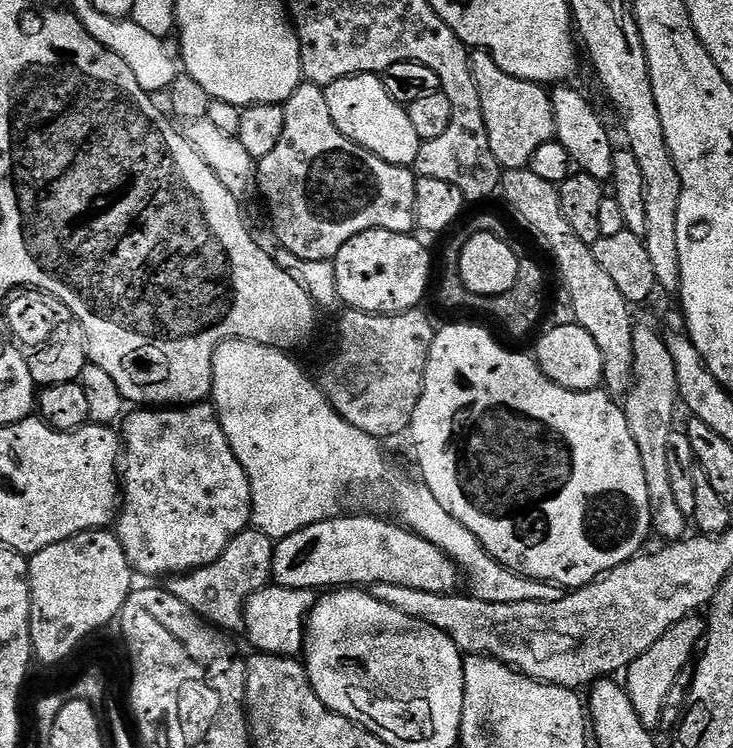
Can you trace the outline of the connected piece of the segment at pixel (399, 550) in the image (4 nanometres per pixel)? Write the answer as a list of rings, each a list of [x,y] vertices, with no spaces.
[[[345,514],[336,516],[332,520],[323,520],[317,524],[306,526],[302,530],[298,530],[298,534],[290,534],[286,538],[275,541],[276,549],[274,550],[274,558],[272,559],[272,580],[281,588],[307,588],[309,590],[335,590],[345,586],[371,586],[374,584],[393,584],[394,586],[410,586],[414,590],[426,590],[430,594],[452,594],[457,591],[456,588],[462,584],[462,573],[452,559],[446,554],[442,554],[442,550],[438,550],[438,546],[434,546],[434,542],[430,542],[426,538],[422,538],[417,532],[411,531],[399,523],[391,522],[387,524],[387,519],[381,518],[376,514],[363,514],[364,516],[352,516],[356,514]]]

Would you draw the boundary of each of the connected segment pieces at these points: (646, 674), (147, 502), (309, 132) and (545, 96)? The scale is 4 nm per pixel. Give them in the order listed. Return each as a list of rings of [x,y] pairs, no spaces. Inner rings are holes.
[[[699,615],[687,616],[682,622],[678,622],[646,654],[642,654],[626,669],[626,687],[631,695],[634,706],[638,710],[638,718],[642,718],[644,725],[652,730],[657,727],[662,718],[662,706],[666,706],[666,698],[670,690],[677,687],[676,679],[684,667],[691,665],[694,660],[694,653],[702,640],[702,620]],[[696,648],[696,649],[695,649]],[[692,651],[693,656],[692,656]]]
[[[201,402],[187,406],[144,406],[132,410],[123,417],[122,428],[122,503],[114,521],[114,531],[120,540],[122,550],[130,562],[133,573],[144,576],[164,576],[171,578],[185,572],[193,572],[203,564],[214,562],[226,546],[252,523],[252,495],[250,494],[250,478],[246,478],[246,470],[242,470],[242,462],[234,458],[234,450],[230,450],[230,442],[220,425],[220,416],[211,403]]]
[[[300,83],[283,105],[286,127],[282,130],[282,139],[254,168],[254,184],[260,187],[260,196],[268,207],[272,232],[277,240],[275,243],[279,247],[290,250],[290,254],[298,254],[298,258],[308,260],[311,256],[320,256],[333,261],[338,250],[342,250],[350,238],[366,230],[377,228],[411,233],[416,228],[414,190],[418,177],[411,167],[403,168],[386,162],[346,138],[346,134],[342,134],[330,118],[326,94],[321,85]]]
[[[476,50],[471,57],[478,98],[482,98],[482,118],[486,118],[486,134],[490,134],[490,150],[494,150],[494,158],[498,158],[504,170],[529,167],[534,150],[556,135],[549,89],[506,74],[488,52]]]

